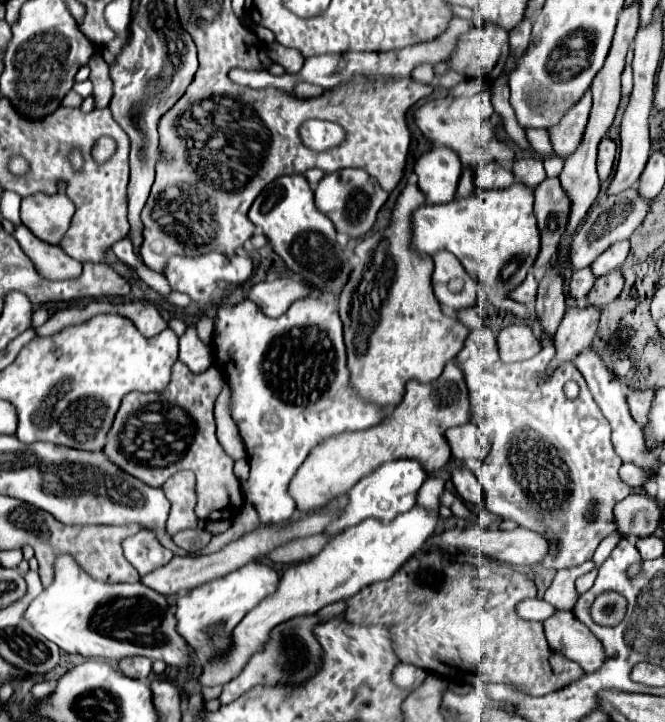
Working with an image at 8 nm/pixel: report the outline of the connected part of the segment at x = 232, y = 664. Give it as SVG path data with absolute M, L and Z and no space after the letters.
M414 505L406 513L398 513L390 521L378 521L378 519L364 519L358 525L352 525L344 529L342 533L334 535L328 545L310 561L292 565L288 571L284 571L278 591L270 597L266 597L260 605L256 605L246 617L236 625L232 633L232 649L222 661L210 661L204 665L200 679L200 685L212 687L212 685L224 685L230 679L234 679L242 667L246 665L248 657L262 649L262 641L266 641L268 631L302 613L316 613L328 603L340 601L350 597L350 593L358 593L364 585L384 581L388 579L410 555L418 553L422 545L434 535L438 527L438 513L430 513L430 509L422 509L420 505Z

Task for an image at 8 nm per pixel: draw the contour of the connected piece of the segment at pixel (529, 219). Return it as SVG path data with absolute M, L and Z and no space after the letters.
M514 183L510 189L478 189L470 197L460 197L444 205L422 205L412 213L410 249L420 257L434 257L438 251L452 253L472 279L478 281L494 307L510 311L520 319L540 323L538 315L526 309L526 305L510 301L510 289L520 285L540 249L532 203L532 191L522 183Z

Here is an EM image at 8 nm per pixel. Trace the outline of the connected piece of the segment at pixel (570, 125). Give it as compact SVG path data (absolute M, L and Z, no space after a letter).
M590 91L566 113L566 117L550 129L550 139L554 145L554 153L562 159L570 157L574 149L578 149L582 141L582 133L586 129L586 121L590 117L590 107L592 107L592 95Z

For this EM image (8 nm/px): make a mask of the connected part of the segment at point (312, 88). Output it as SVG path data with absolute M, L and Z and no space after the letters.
M300 83L296 87L296 97L300 99L310 99L310 97L320 97L326 89L318 87L318 85L312 85L312 83Z

